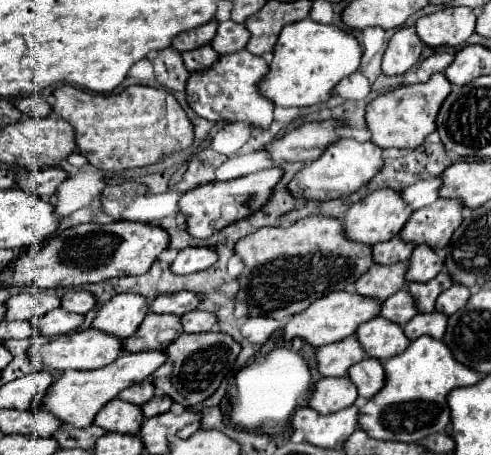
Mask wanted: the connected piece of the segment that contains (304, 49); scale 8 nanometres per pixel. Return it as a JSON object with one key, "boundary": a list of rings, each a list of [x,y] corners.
{"boundary":[[[312,19],[290,23],[282,29],[274,47],[270,71],[258,83],[260,93],[276,107],[308,107],[328,101],[338,81],[360,67],[362,49],[354,35],[336,25],[314,23]]]}

